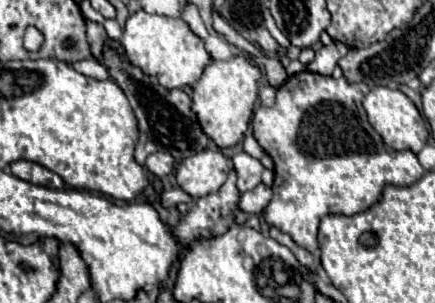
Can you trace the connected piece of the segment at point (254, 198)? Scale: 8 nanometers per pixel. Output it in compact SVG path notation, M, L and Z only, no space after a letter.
M258 184L256 188L252 188L252 190L248 190L248 192L244 192L240 196L240 204L238 206L244 212L260 214L268 206L270 200L272 200L272 188L266 186L266 184Z

